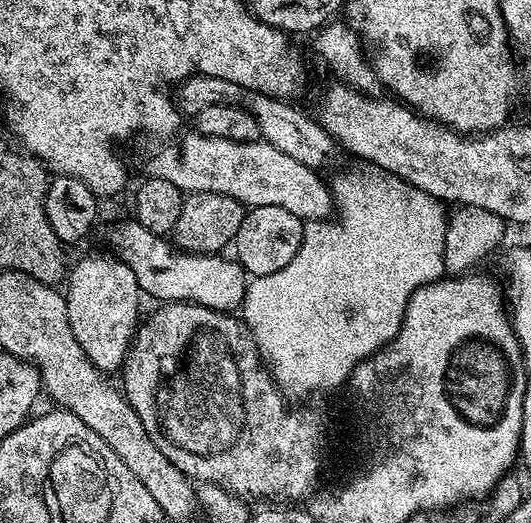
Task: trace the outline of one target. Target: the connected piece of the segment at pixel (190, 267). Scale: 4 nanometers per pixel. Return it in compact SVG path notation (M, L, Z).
M134 218L122 221L113 230L112 248L116 259L130 266L134 278L138 278L141 293L145 297L153 296L156 302L200 304L226 313L239 309L244 303L246 273L235 259L227 260L227 255L199 256L193 252L182 252L175 243L146 230L146 226Z

